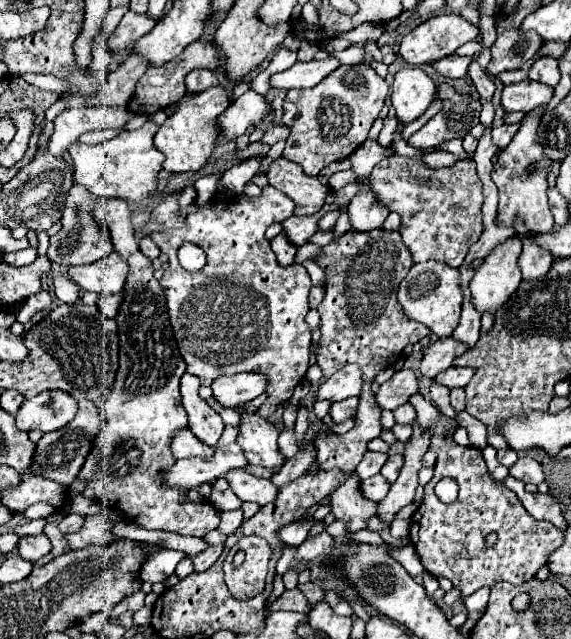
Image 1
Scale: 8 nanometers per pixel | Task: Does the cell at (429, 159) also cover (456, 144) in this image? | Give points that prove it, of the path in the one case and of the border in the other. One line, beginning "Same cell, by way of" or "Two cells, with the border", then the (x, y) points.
Two cells, with the border (437, 150), (442, 150), (443, 152), (450, 152), (451, 154), (455, 154), (455, 156), (458, 156), (459, 159)

